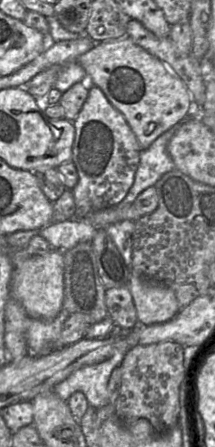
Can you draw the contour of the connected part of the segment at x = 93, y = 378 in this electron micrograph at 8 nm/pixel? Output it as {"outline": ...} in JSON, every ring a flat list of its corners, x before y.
{"outline":[[116,353,109,359,79,368,65,380,56,384,53,391,64,401,77,391,82,392,89,406,101,408,110,403,107,385,112,371,119,367,125,353]]}

